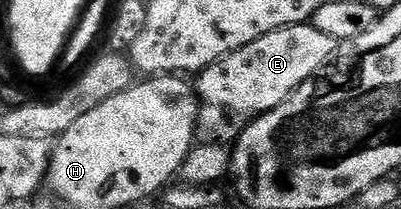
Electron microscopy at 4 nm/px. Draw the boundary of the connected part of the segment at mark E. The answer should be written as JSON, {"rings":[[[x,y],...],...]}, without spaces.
{"rings":[[[300,24],[269,32],[269,36],[261,36],[261,40],[209,64],[197,75],[198,133],[207,140],[234,143],[249,123],[277,108],[305,80],[320,73],[334,59],[336,49],[336,38],[325,36],[316,26]]]}

